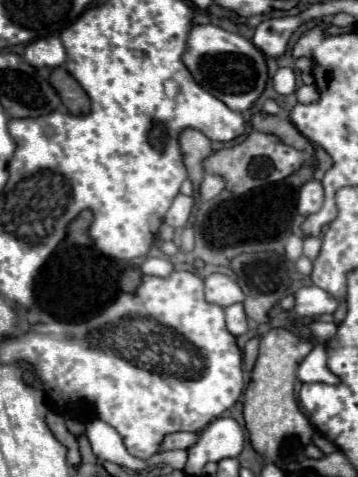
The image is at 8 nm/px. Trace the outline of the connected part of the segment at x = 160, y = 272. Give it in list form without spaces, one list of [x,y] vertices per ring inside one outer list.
[[[147,257],[145,263],[141,265],[141,271],[153,277],[169,277],[169,273],[173,273],[175,267],[165,257]]]

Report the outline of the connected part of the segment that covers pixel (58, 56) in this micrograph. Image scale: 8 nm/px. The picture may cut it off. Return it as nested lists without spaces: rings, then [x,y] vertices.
[[[59,37],[35,39],[25,49],[25,61],[37,69],[41,67],[59,67],[67,59],[65,47]]]

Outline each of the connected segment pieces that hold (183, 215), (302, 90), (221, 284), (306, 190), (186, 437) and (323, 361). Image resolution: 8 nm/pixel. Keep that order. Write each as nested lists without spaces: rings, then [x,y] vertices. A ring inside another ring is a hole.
[[[177,195],[169,207],[169,211],[165,213],[165,223],[175,227],[175,229],[183,229],[189,221],[189,215],[193,211],[193,197],[187,195]]]
[[[301,85],[295,91],[295,95],[297,95],[299,103],[313,103],[313,101],[317,101],[317,87],[315,85]]]
[[[213,273],[213,275],[209,275],[205,279],[205,299],[209,303],[213,303],[213,305],[227,307],[227,305],[243,301],[245,295],[243,295],[239,285],[231,277]]]
[[[311,179],[299,191],[297,211],[307,217],[311,213],[317,213],[317,209],[321,209],[321,205],[323,205],[323,187],[319,181]]]
[[[169,433],[165,435],[165,439],[161,441],[161,449],[163,451],[171,451],[171,449],[189,449],[195,443],[197,435],[195,433]]]
[[[315,345],[313,351],[299,363],[297,377],[301,383],[339,383],[339,377],[333,375],[327,367],[327,353],[323,345]]]

